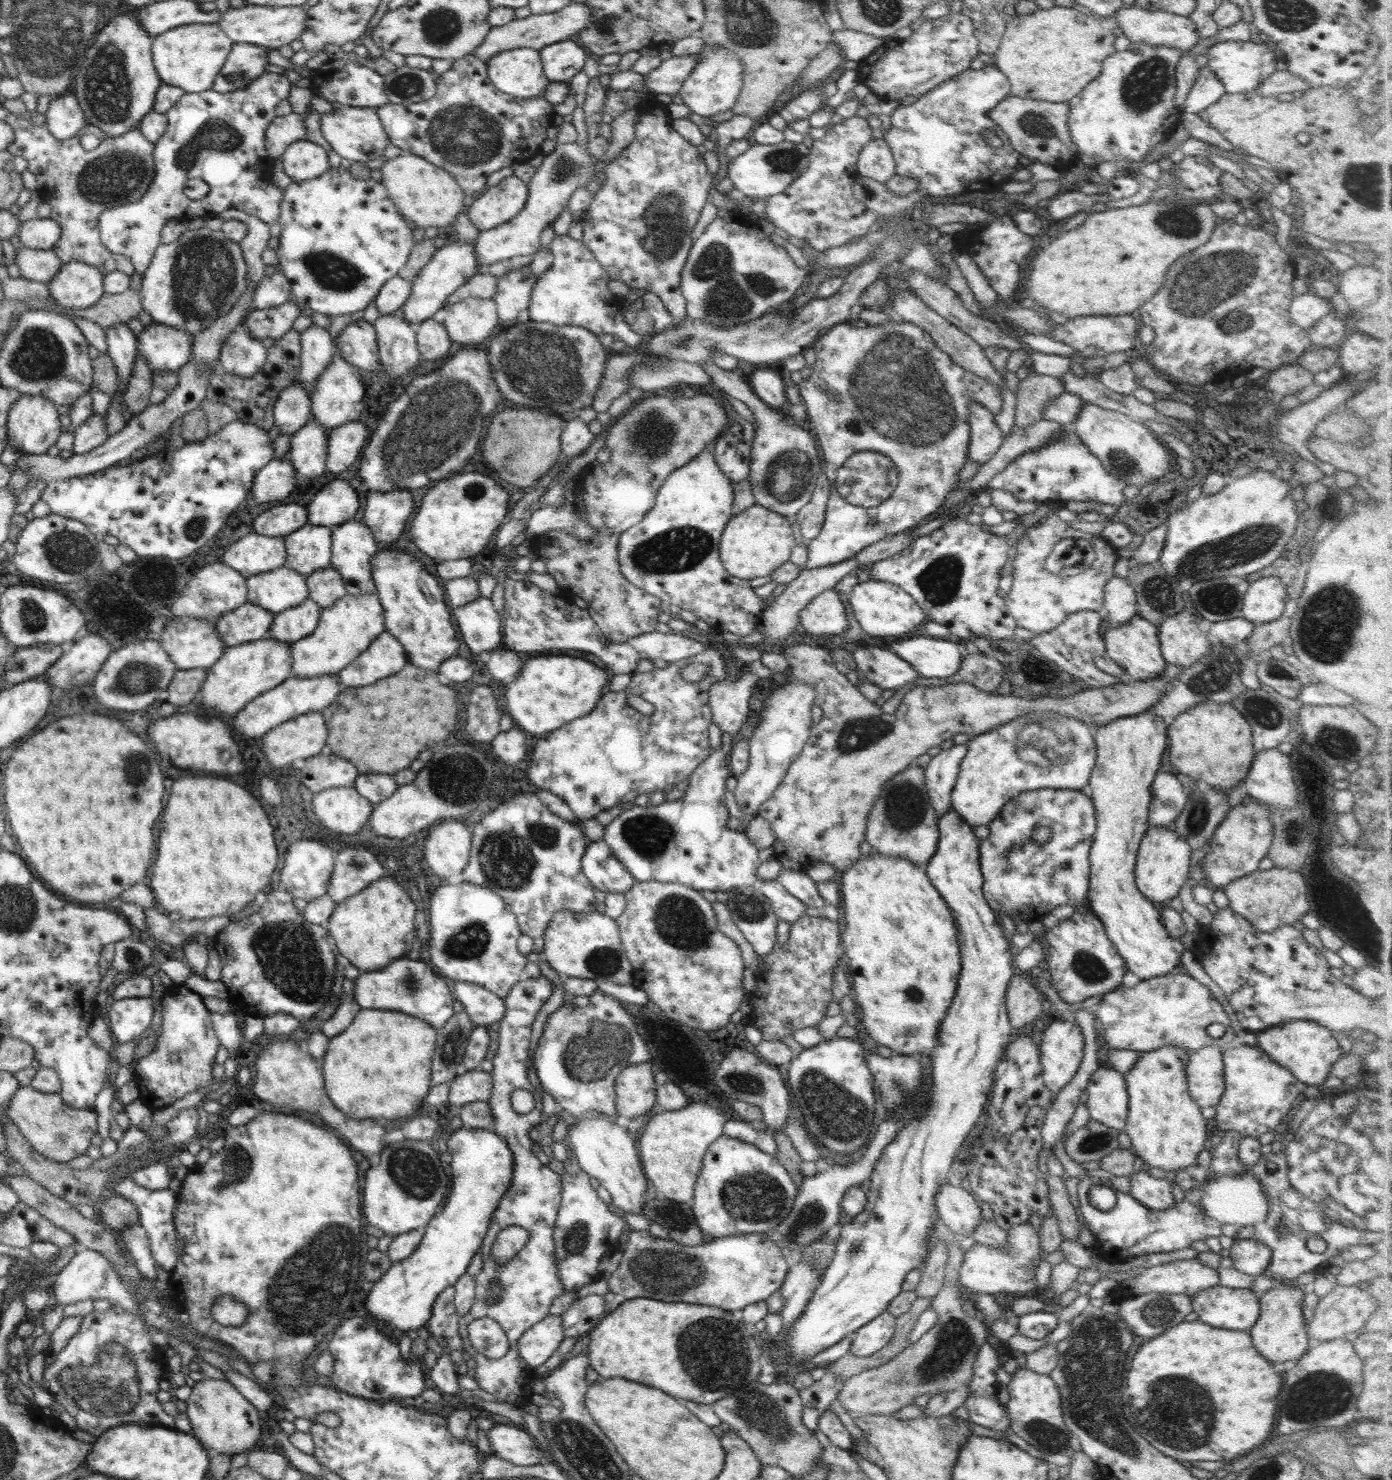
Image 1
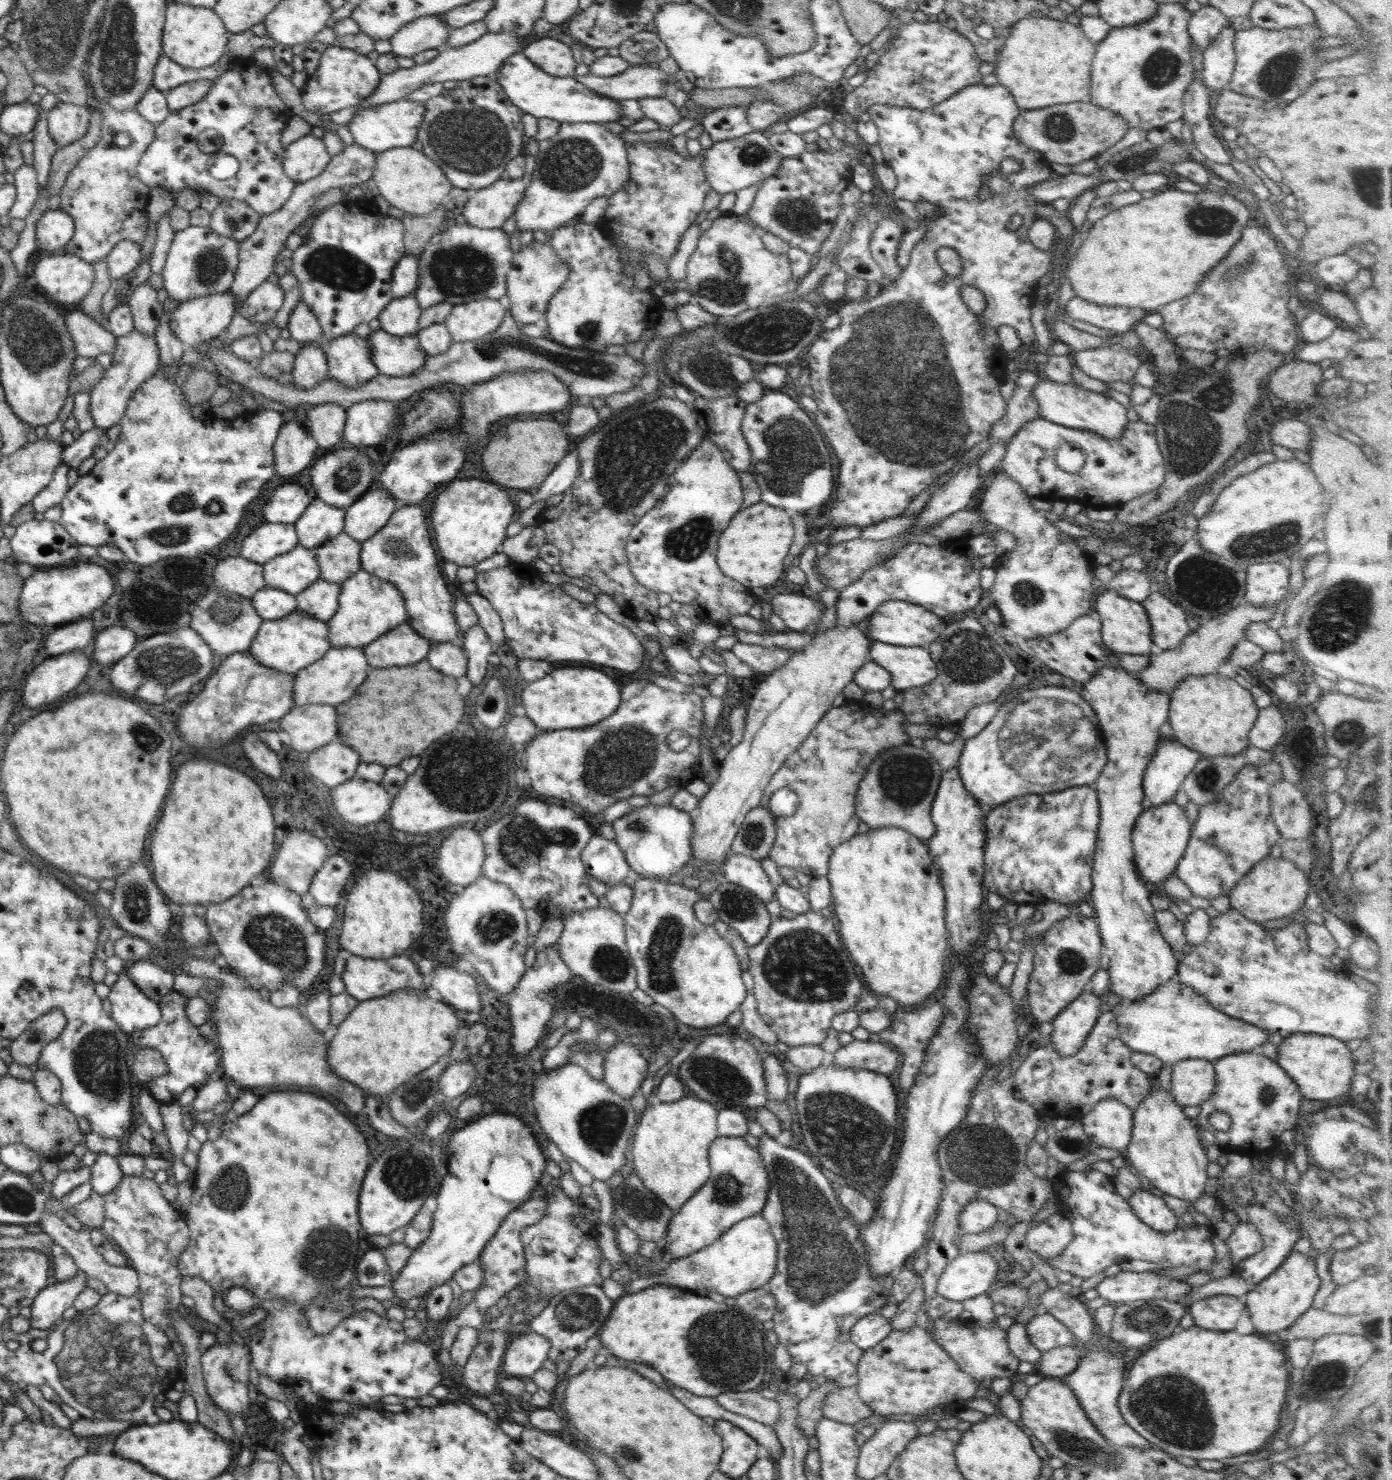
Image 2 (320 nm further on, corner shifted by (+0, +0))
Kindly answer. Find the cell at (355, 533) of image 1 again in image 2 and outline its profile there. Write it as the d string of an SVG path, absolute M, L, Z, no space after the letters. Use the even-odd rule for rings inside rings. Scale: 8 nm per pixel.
M384 487L368 490L345 509L344 531L362 544L388 522L396 509L397 502Z

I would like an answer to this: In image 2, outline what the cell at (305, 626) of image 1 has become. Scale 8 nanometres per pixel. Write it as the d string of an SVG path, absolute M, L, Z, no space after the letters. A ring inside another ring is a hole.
M319 578L296 597L297 610L301 615L328 622L338 610L339 583Z

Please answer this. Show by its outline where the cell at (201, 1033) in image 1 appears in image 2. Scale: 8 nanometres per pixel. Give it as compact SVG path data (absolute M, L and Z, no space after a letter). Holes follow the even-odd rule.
M172 990L165 994L157 1003L161 1008L161 1020L145 1031L136 1031L129 1036L135 1048L149 1048L158 1051L168 1065L168 1072L151 1078L146 1082L152 1096L161 1104L177 1101L186 1088L197 1088L217 1076L218 1062L221 1061L216 1050L216 1042L200 1035L200 1028L192 1025L186 1015L187 997Z

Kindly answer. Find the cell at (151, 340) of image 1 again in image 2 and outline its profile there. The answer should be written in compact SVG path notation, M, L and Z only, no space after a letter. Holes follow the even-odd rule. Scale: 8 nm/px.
M228 290L178 303L169 316L169 325L185 345L197 346L223 336L234 316L235 302Z

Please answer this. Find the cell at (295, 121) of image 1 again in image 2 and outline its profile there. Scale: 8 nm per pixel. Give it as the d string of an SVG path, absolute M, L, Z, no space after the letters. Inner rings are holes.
M330 45L324 50L317 70L303 88L303 104L318 116L338 112L349 106L356 107L375 92L380 82L381 73L367 56L362 56L354 49Z

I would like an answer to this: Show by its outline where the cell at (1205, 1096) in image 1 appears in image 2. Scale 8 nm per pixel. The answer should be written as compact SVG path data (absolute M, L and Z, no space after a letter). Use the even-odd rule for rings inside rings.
M1186 1059L1171 1065L1171 1095L1176 1103L1198 1106L1208 1100L1214 1090L1214 1061Z

